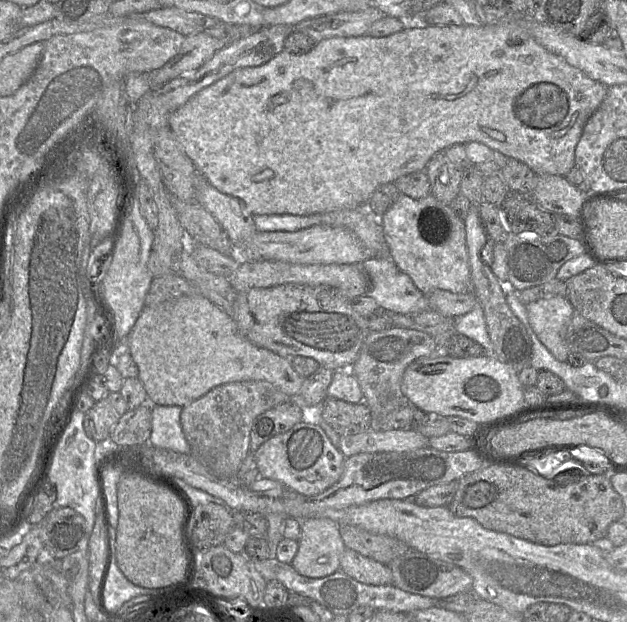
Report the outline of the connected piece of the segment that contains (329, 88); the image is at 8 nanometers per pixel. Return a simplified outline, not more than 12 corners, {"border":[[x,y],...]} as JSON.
{"border":[[516,22],[235,69],[168,124],[253,216],[481,142],[565,177],[608,86]]}

